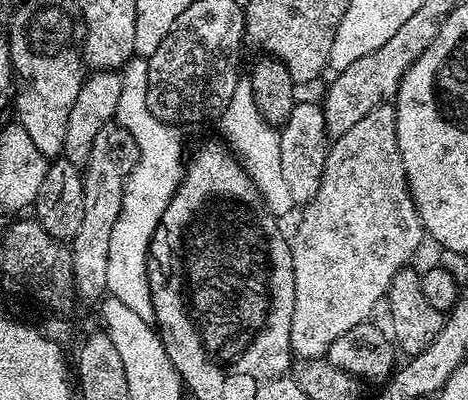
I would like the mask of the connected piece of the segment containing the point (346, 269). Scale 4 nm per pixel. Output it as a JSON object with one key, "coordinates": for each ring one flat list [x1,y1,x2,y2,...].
{"coordinates":[[395,106,376,107,371,109,371,113,356,116,351,129,347,129,347,133,343,133,343,137,332,140,329,152,325,155,325,168,323,169,323,177,319,181,319,189,313,200,304,204,302,211,305,212,302,213,301,220,297,223,297,232,291,235,289,245,291,265,295,269,295,313,291,317,291,349,294,356,300,357,302,360,309,360,328,356,329,346,331,341,335,341,335,337,343,337,343,333,347,333,347,329,355,329,355,325,366,322,372,316,369,314,376,309,377,302,380,299,382,302,386,298,395,273,410,262,409,258,420,249,421,242,426,242,425,226,421,224,421,218,415,209,415,201,409,192,407,177,403,169,403,157,399,157,399,145,395,133]]}

